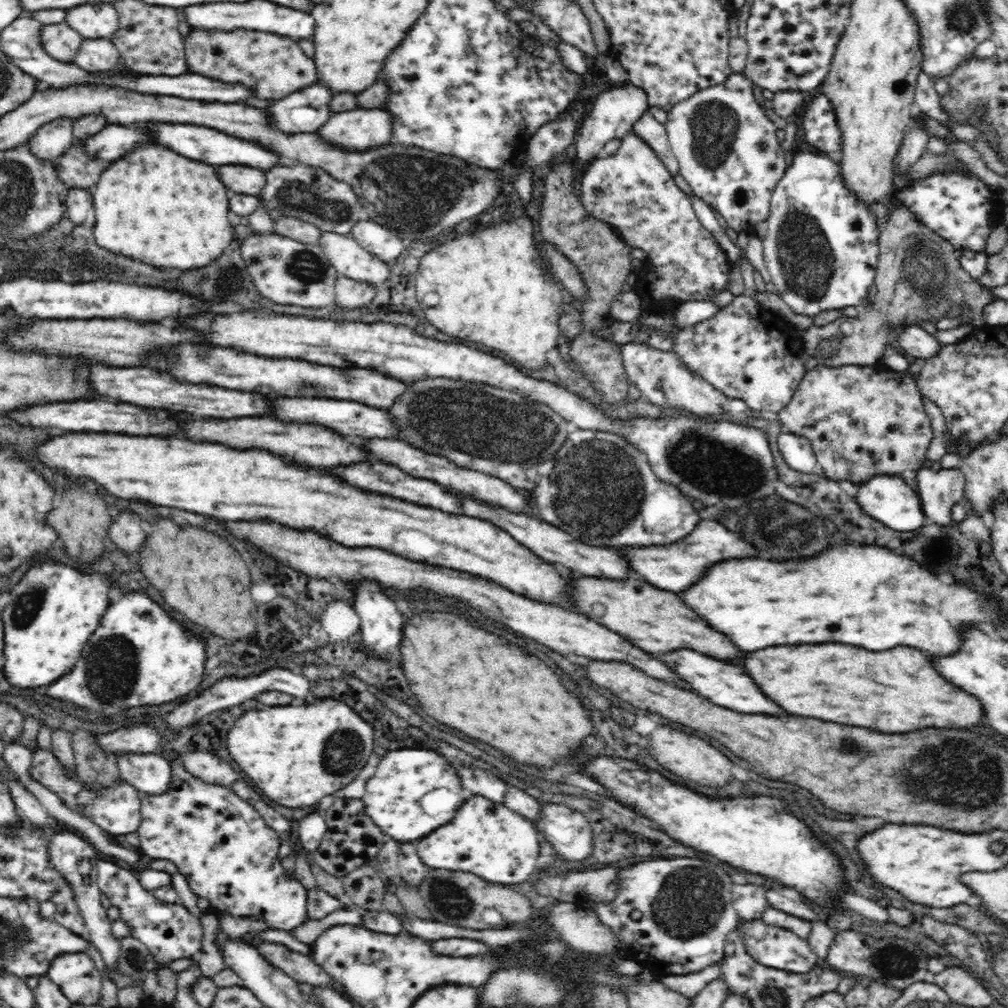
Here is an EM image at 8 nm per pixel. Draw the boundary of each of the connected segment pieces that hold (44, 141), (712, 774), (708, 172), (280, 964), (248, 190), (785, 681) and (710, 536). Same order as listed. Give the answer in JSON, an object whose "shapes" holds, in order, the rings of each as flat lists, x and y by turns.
{"shapes":[[[60,118,43,124,26,144,29,151,41,160,56,162,77,142,72,128,74,119]],[[666,726,656,728,650,734,650,754,654,756,654,760,662,768,666,768,668,772,672,772,672,774,676,774,684,780,690,780,694,784,720,788,724,784,728,784,728,780,732,778,732,766,734,764,722,752,712,748,708,742,702,742,700,738,684,734,680,730,672,730,672,728,666,728]],[[743,72,731,73,722,85,705,88,675,104,665,124,669,144,682,175,694,196,714,207,735,231,751,232,757,222,770,214,771,198,776,183,786,174,785,157,776,136,777,128,754,97,753,82]],[[259,941,255,945,266,961,284,971,296,982,306,982,314,987,332,986,331,976,309,955,272,942]],[[246,165,218,166,220,180,228,190,242,192,242,194,260,194,266,184,265,172]],[[800,644,800,646,772,646,748,652,742,662,744,672,752,676,766,698,786,708,788,714,820,718,836,724,862,726,878,732,912,732,918,728,970,728,982,718,980,702,968,692,952,686,938,676,932,660,914,648,890,648,888,652,868,652,848,644]],[[701,520,690,532,690,536,686,536,684,540,678,540,676,544,644,546,644,548,630,546,630,548,620,548,620,552,628,560,630,568,638,572,642,578,646,578,650,584,654,584,656,588,670,590,670,592,682,592,702,576,702,570,706,566,716,564,724,558,726,560,728,558,750,558,754,550,746,540,742,540,740,536,736,536,722,524,712,522,712,520]]]}

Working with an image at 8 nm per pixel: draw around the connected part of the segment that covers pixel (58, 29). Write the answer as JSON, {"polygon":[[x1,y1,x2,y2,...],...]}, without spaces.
{"polygon":[[66,21,43,25,40,30,40,43,46,49,46,53,50,57,64,62,72,62,84,39]]}

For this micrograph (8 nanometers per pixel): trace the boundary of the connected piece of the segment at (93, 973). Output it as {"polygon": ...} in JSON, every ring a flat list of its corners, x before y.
{"polygon":[[87,952,58,955,47,970,47,977,76,1005,100,1005,102,975]]}

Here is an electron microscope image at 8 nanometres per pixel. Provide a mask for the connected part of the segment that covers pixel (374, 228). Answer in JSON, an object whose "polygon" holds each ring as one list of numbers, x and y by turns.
{"polygon":[[371,218,358,220,356,224,352,225,350,234,364,250,387,263,396,260,407,245,407,242,398,238,398,235,374,222]]}

